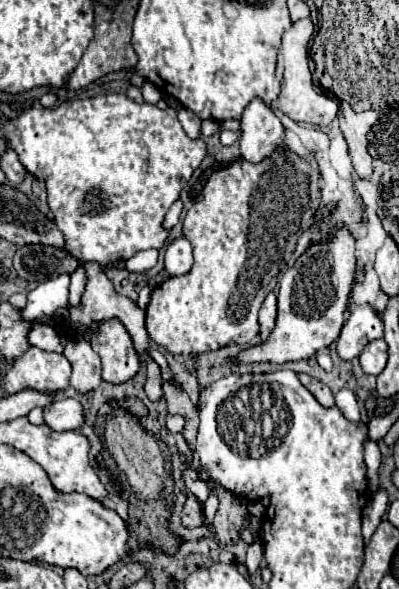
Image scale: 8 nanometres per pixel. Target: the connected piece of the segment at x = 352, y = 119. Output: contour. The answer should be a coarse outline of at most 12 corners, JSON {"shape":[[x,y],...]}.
{"shape":[[339,103],[341,131],[351,155],[369,155],[367,133],[379,111],[355,113]]}

